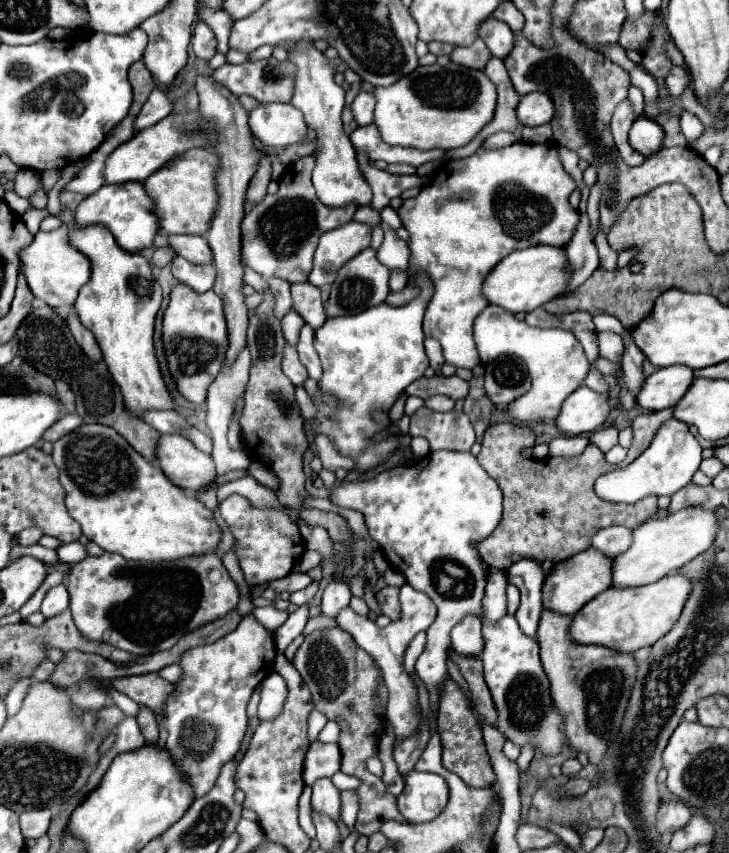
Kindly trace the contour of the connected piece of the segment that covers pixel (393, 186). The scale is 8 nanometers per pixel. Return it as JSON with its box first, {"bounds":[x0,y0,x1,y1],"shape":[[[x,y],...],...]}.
{"bounds":[356,152,428,209],"shape":[[[357,152],[356,155],[360,169],[374,191],[374,197],[370,203],[372,209],[382,209],[390,203],[392,197],[398,197],[402,191],[410,187],[424,187],[428,183],[428,177],[420,177],[420,175],[390,175],[388,171],[380,171],[372,167],[367,154]]]}

